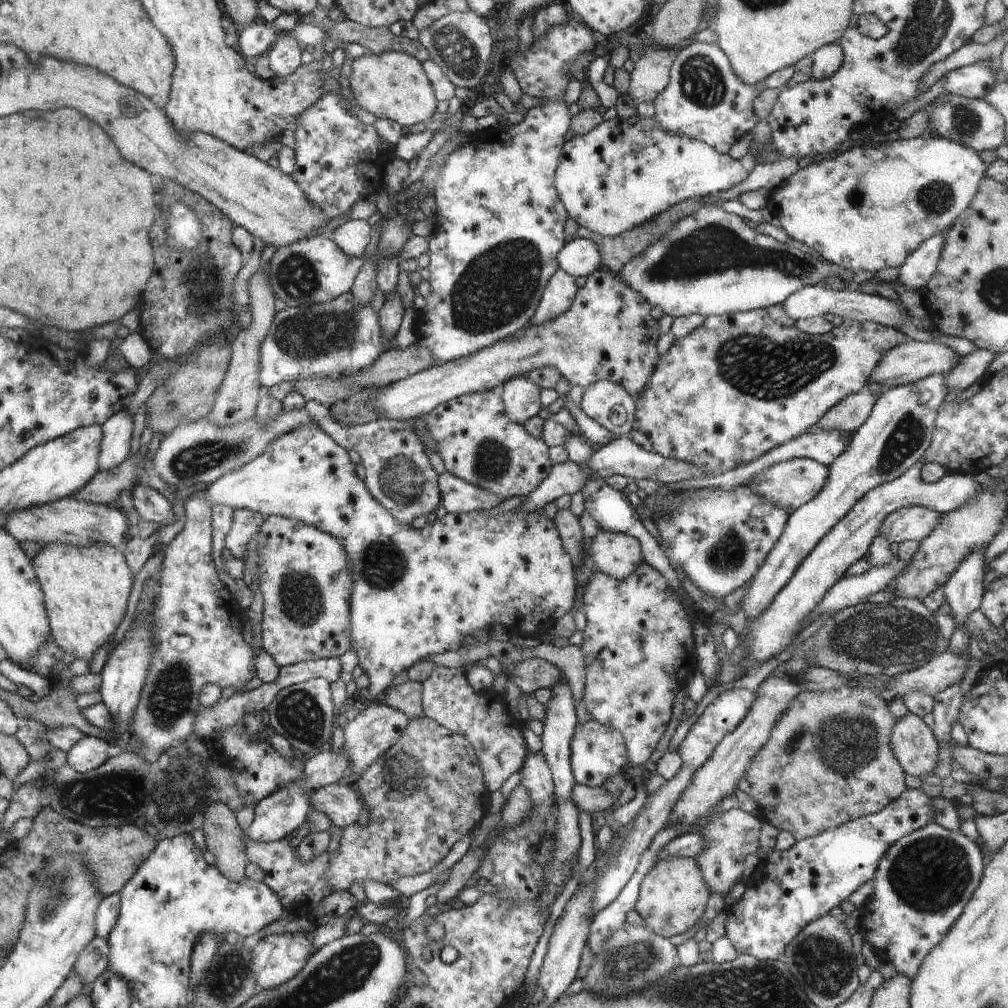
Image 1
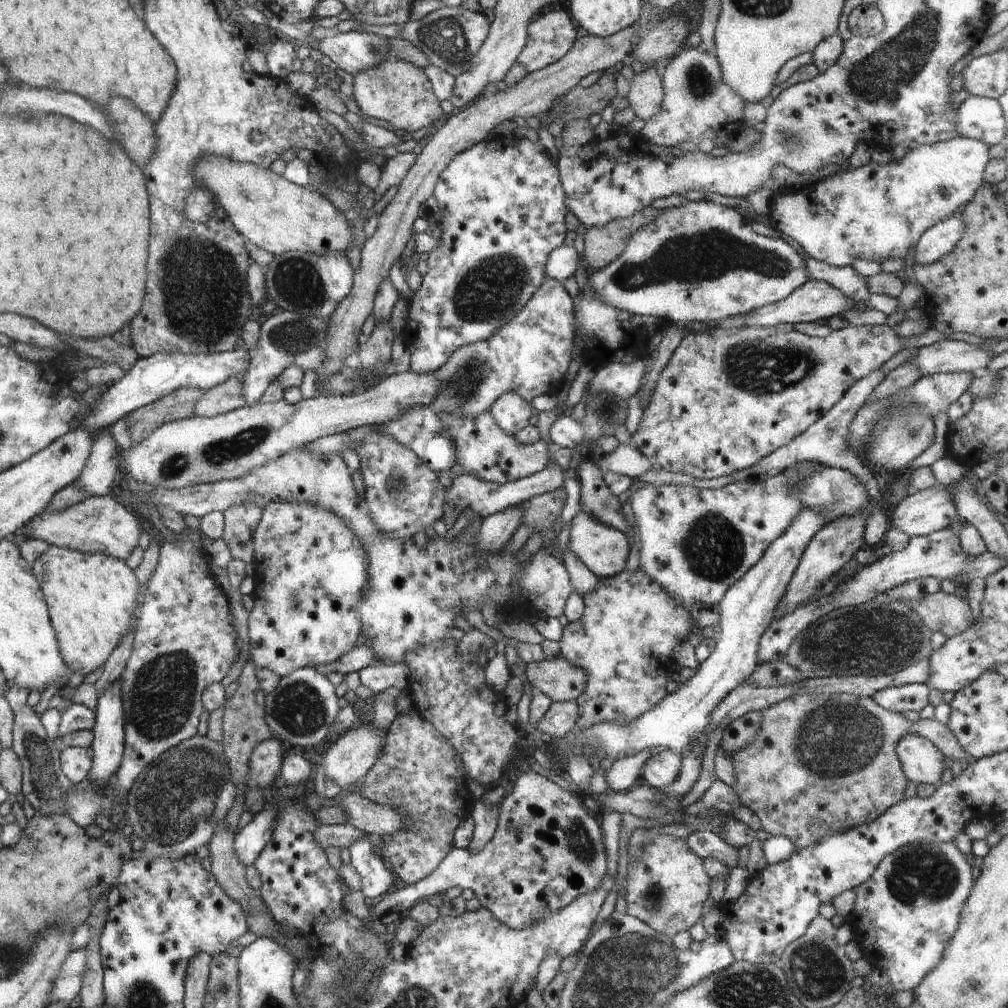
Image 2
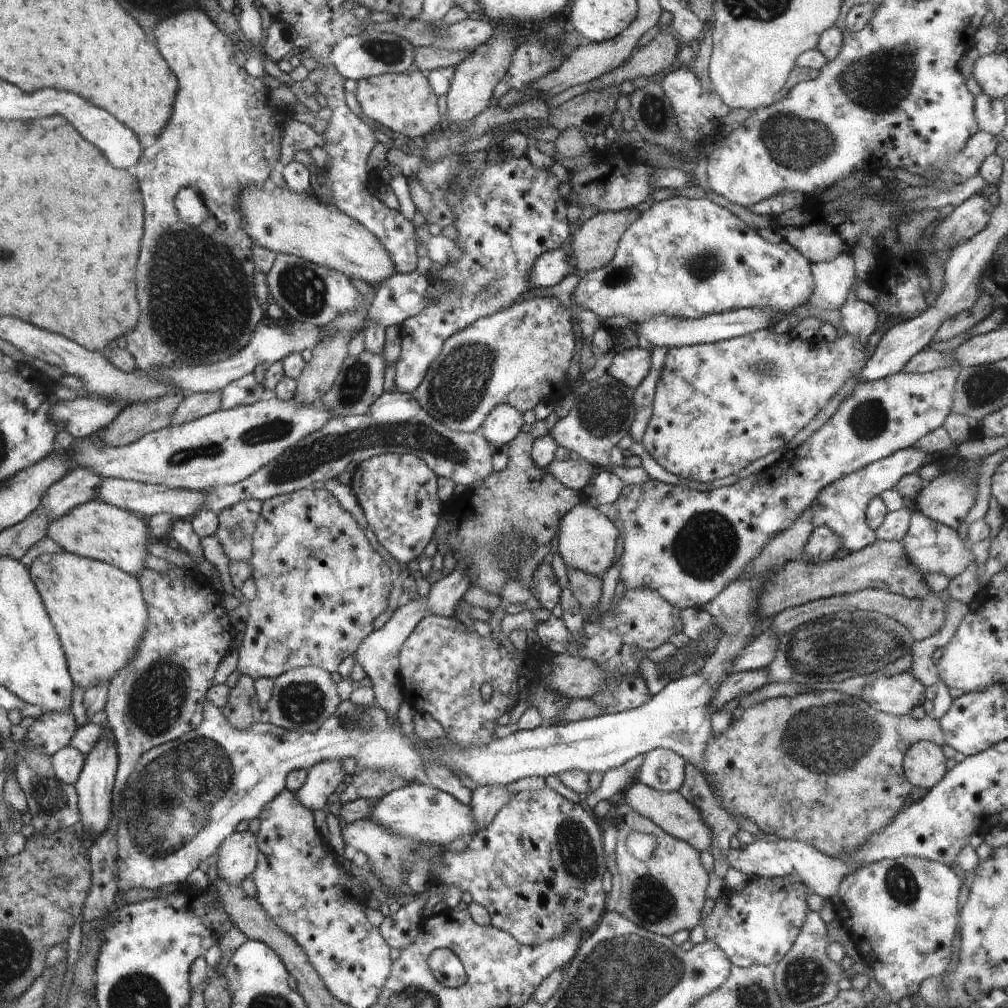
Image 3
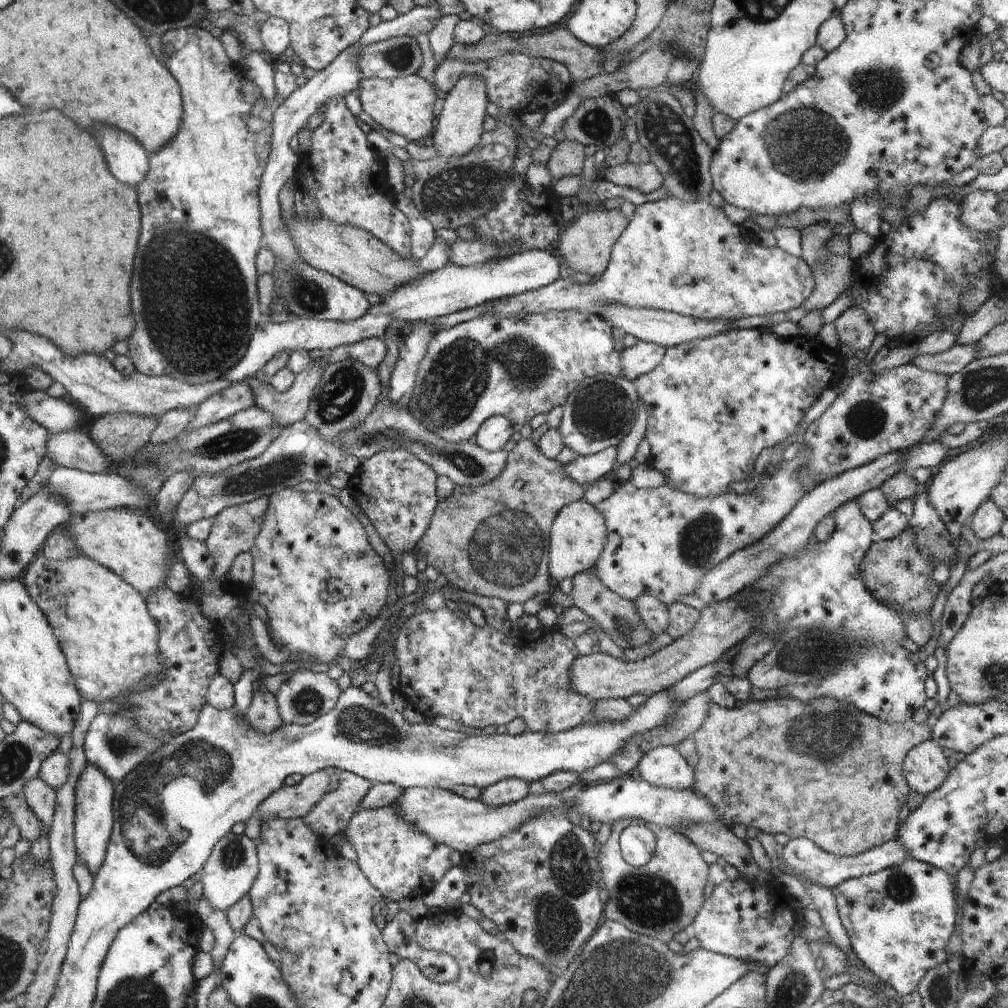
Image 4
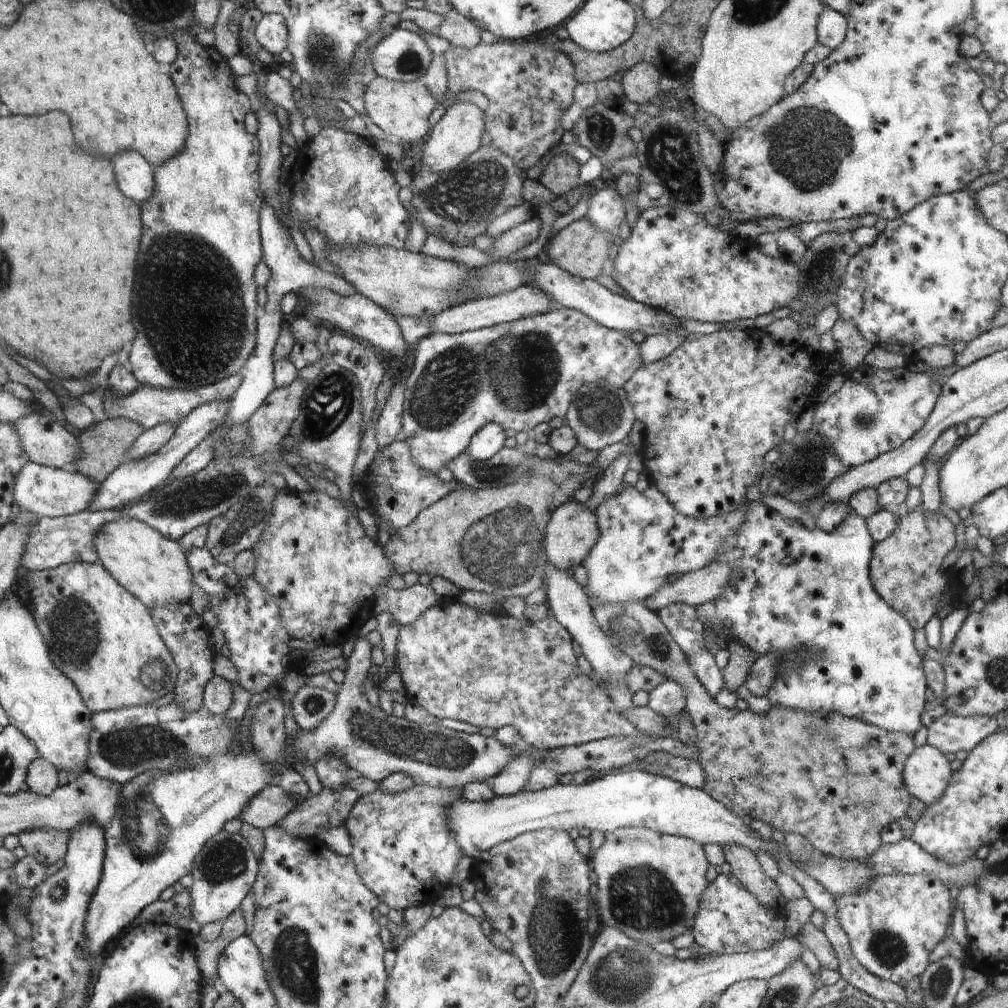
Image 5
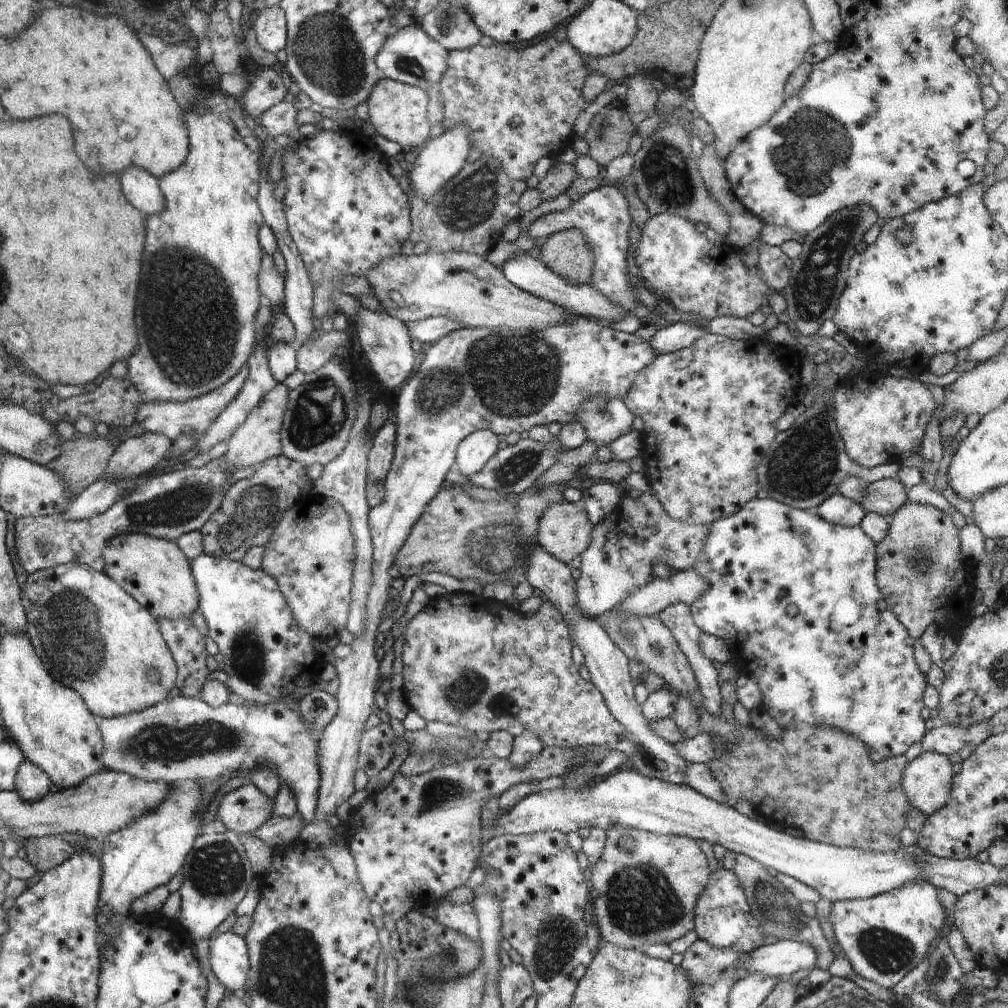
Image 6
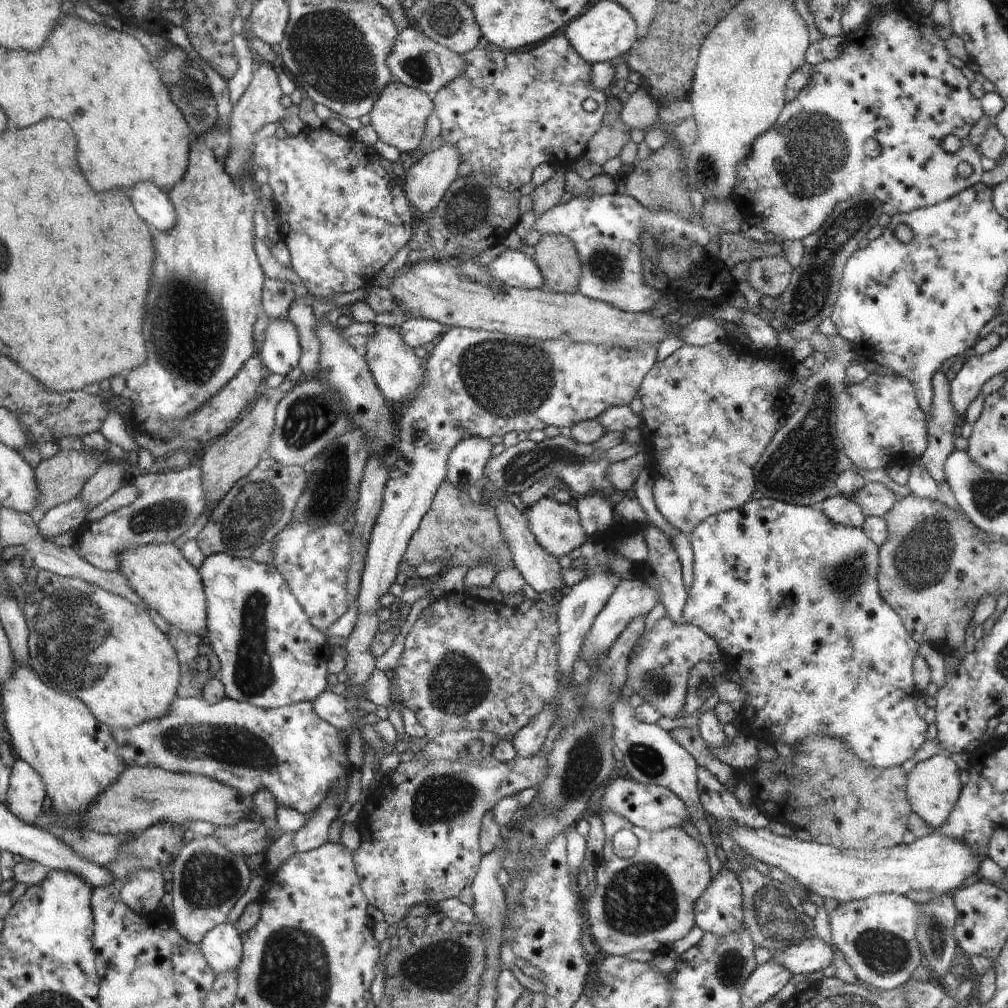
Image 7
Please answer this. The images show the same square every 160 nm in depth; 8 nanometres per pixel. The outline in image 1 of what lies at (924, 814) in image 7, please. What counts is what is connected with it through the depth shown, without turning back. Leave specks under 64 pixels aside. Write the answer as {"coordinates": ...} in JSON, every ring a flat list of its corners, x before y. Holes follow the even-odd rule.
{"coordinates":[[910,712,895,722,891,747,903,771,910,776,932,774,943,753,933,729]]}

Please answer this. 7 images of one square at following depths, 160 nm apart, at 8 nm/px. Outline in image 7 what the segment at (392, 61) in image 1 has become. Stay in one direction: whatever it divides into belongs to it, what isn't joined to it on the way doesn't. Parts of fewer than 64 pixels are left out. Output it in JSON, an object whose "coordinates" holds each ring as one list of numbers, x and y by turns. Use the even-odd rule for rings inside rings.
{"coordinates":[[392,81,383,90,383,94,371,109,370,125,382,142,396,146,404,155,407,152,414,152,418,148,420,140,423,140,422,136,426,136,428,118,434,107,432,100,426,96,424,91,409,87,400,81]]}

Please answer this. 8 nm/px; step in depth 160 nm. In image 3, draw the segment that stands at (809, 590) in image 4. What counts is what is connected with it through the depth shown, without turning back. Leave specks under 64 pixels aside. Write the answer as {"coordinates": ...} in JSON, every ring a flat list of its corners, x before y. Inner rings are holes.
{"coordinates":[[909,447,898,450,895,454,887,458,872,462,866,468,858,470,832,484,828,484,818,498,811,504,809,512,812,516,814,527,828,526,838,538,840,538,840,548,854,553,863,550,866,546,875,542,875,532,866,523,865,511,872,498,879,496,887,489,896,489,896,484,905,475,916,473,927,462,933,461,937,455,929,456,922,448],[904,672,889,678,880,677,872,680,871,684,867,684,861,690,859,697,864,700,868,706,878,712,894,715,910,715,911,711,925,702,926,687,922,685,912,674]]}

